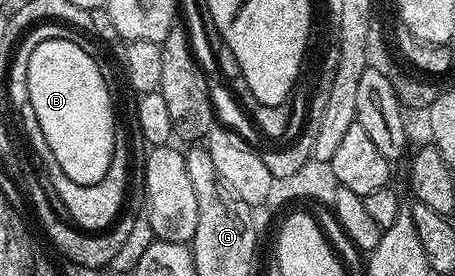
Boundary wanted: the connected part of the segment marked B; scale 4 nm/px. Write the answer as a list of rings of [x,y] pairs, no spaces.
[[[73,40],[42,41],[31,54],[30,67],[27,70],[29,82],[28,106],[34,109],[34,117],[38,117],[38,125],[42,125],[42,133],[46,137],[46,145],[56,150],[56,159],[64,163],[64,172],[72,179],[82,182],[100,177],[106,165],[106,149],[108,148],[108,118],[106,117],[106,97],[110,94],[104,83],[96,75],[96,67],[91,67],[90,60],[82,57],[76,50]]]

